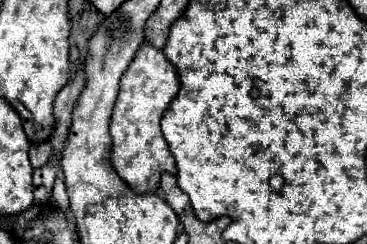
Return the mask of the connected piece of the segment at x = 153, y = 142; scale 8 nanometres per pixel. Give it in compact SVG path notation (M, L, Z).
M144 43L128 71L120 81L120 93L114 105L110 135L112 135L112 165L116 173L136 193L150 193L160 187L160 175L164 171L176 175L174 155L160 131L160 119L178 95L180 81L174 65L168 61L162 49Z

